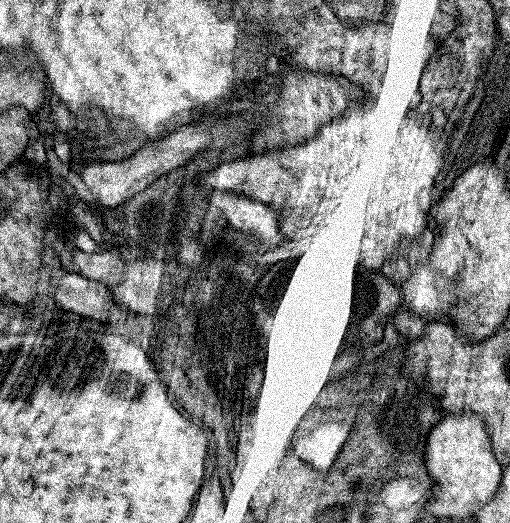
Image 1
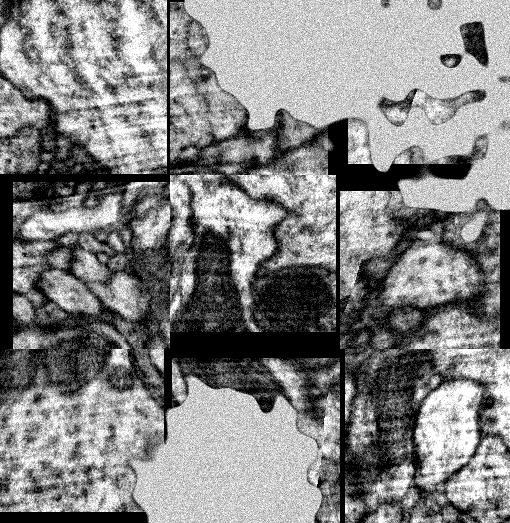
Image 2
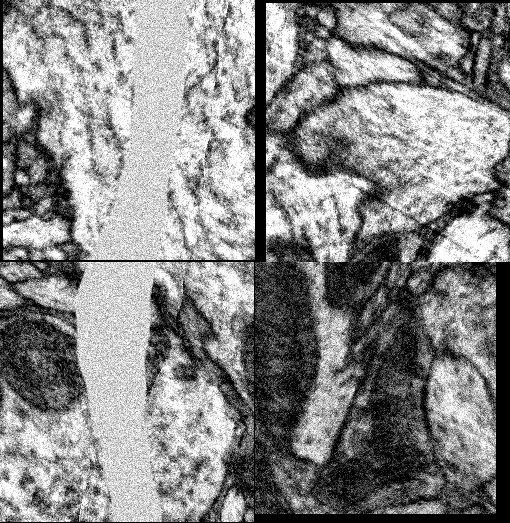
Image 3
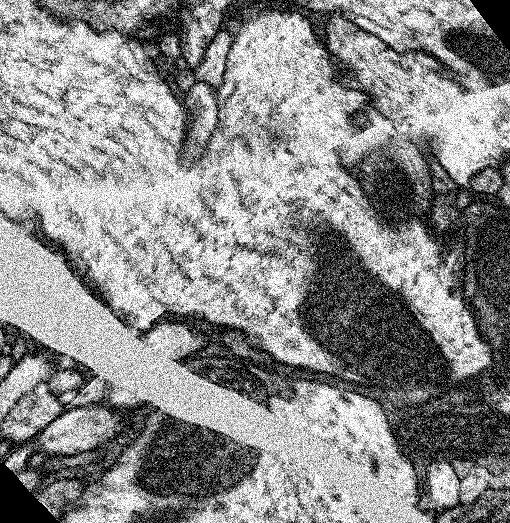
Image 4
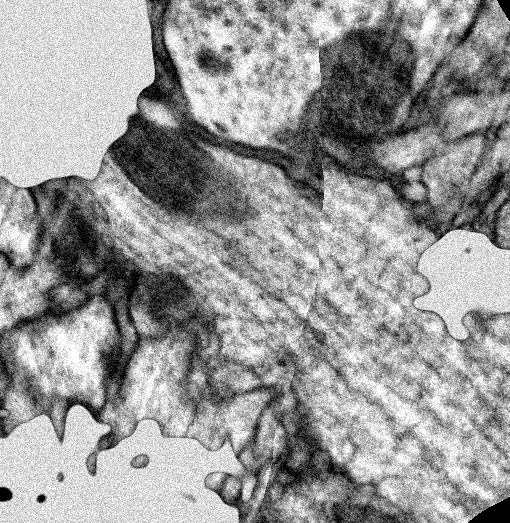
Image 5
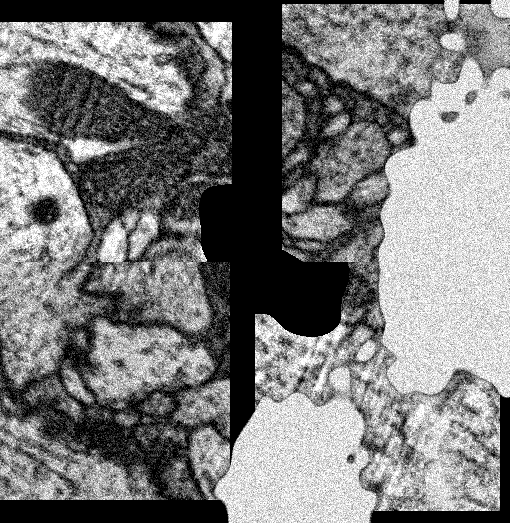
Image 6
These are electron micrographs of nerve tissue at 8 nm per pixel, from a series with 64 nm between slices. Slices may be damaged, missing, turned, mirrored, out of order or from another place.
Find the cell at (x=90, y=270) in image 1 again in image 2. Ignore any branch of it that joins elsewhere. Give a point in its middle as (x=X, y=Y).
(x=85, y=265)

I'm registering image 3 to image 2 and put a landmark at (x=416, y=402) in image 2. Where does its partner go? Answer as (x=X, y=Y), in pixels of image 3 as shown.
(x=417, y=395)

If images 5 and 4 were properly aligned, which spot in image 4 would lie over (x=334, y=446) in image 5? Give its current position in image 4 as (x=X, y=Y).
(x=138, y=55)

